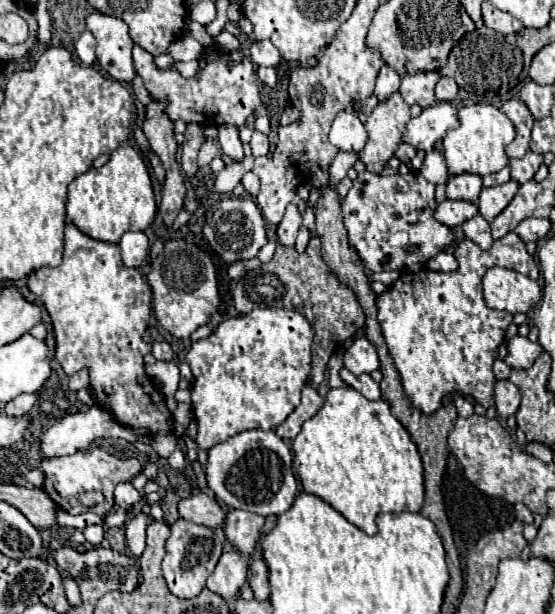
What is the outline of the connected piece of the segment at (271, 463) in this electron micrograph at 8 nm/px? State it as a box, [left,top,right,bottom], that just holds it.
[207,430,297,516]

